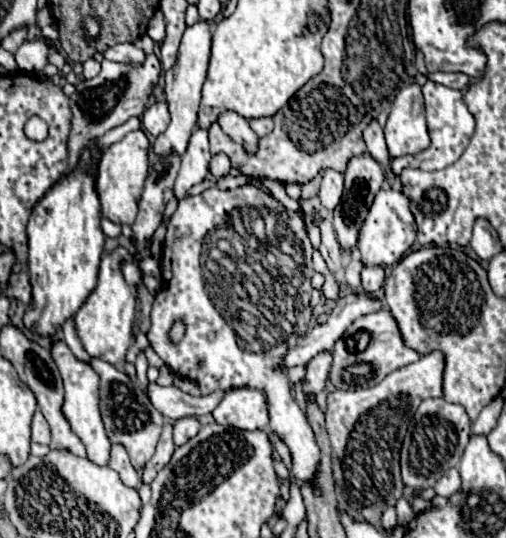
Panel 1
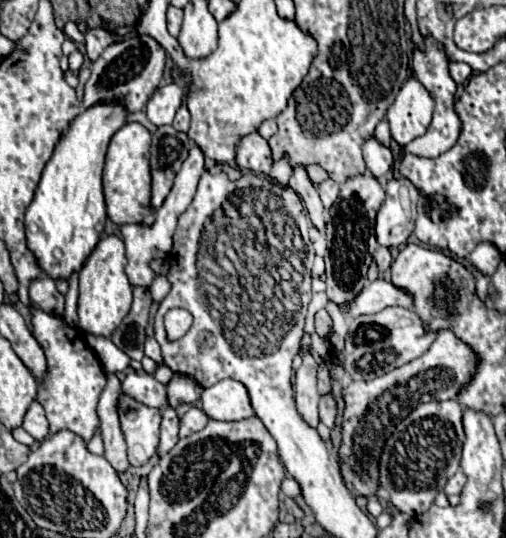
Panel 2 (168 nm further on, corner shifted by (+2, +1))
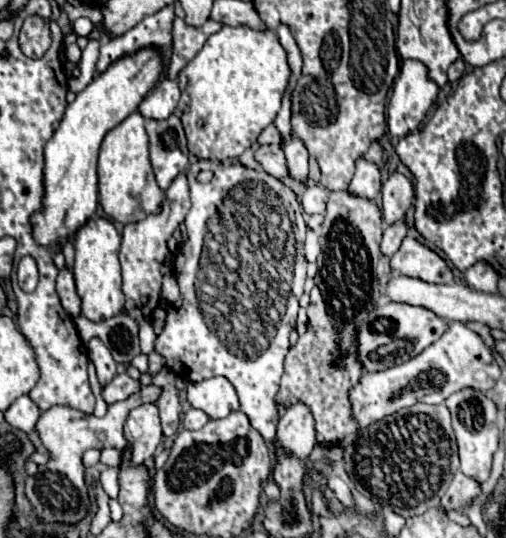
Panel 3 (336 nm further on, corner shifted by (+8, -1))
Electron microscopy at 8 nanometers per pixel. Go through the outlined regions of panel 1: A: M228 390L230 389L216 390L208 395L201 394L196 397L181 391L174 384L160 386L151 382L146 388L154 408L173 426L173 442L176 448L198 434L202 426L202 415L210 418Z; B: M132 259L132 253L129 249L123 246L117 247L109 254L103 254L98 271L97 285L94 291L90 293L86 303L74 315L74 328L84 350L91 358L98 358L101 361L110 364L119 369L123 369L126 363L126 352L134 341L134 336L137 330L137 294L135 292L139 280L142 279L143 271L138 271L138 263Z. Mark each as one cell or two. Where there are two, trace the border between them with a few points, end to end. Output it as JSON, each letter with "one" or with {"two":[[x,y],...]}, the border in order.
{"A":{"two":[[201,419],[194,416],[186,416],[178,418],[171,423]]},"B":{"two":[[129,260],[123,260],[119,264],[119,268],[123,278],[135,289]]}}

